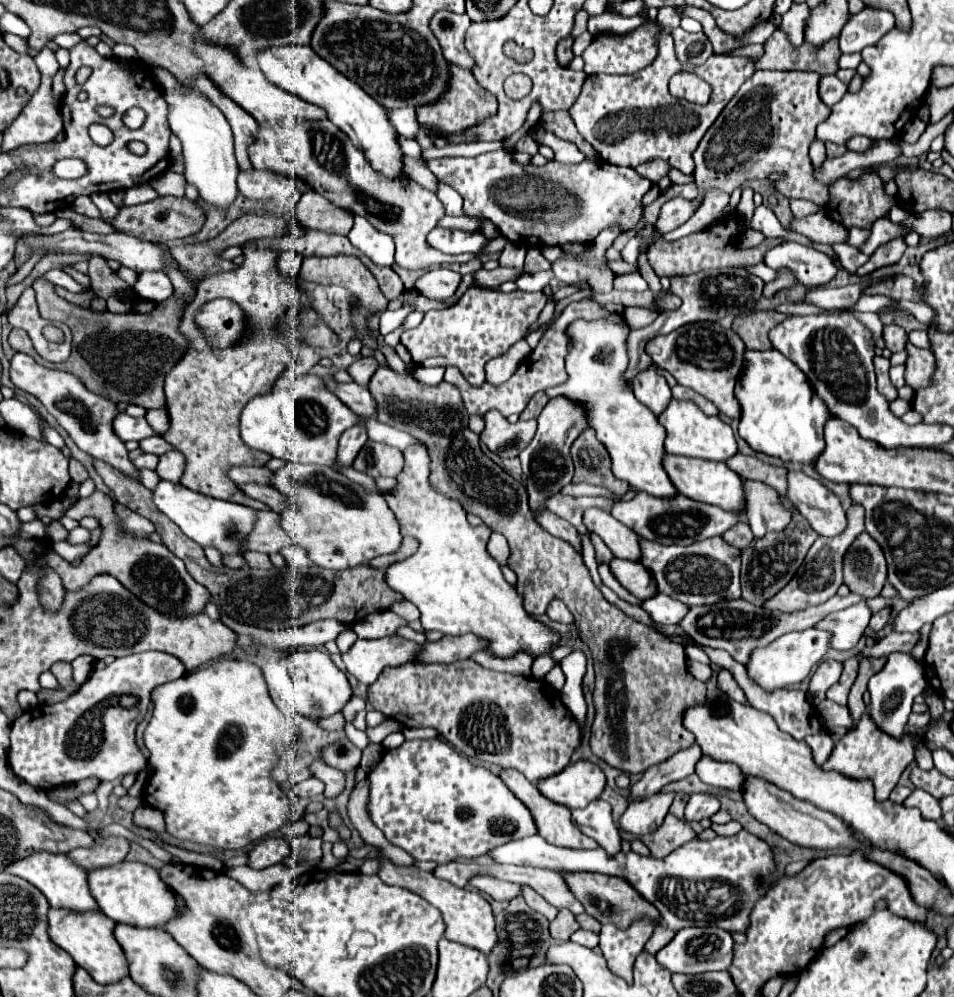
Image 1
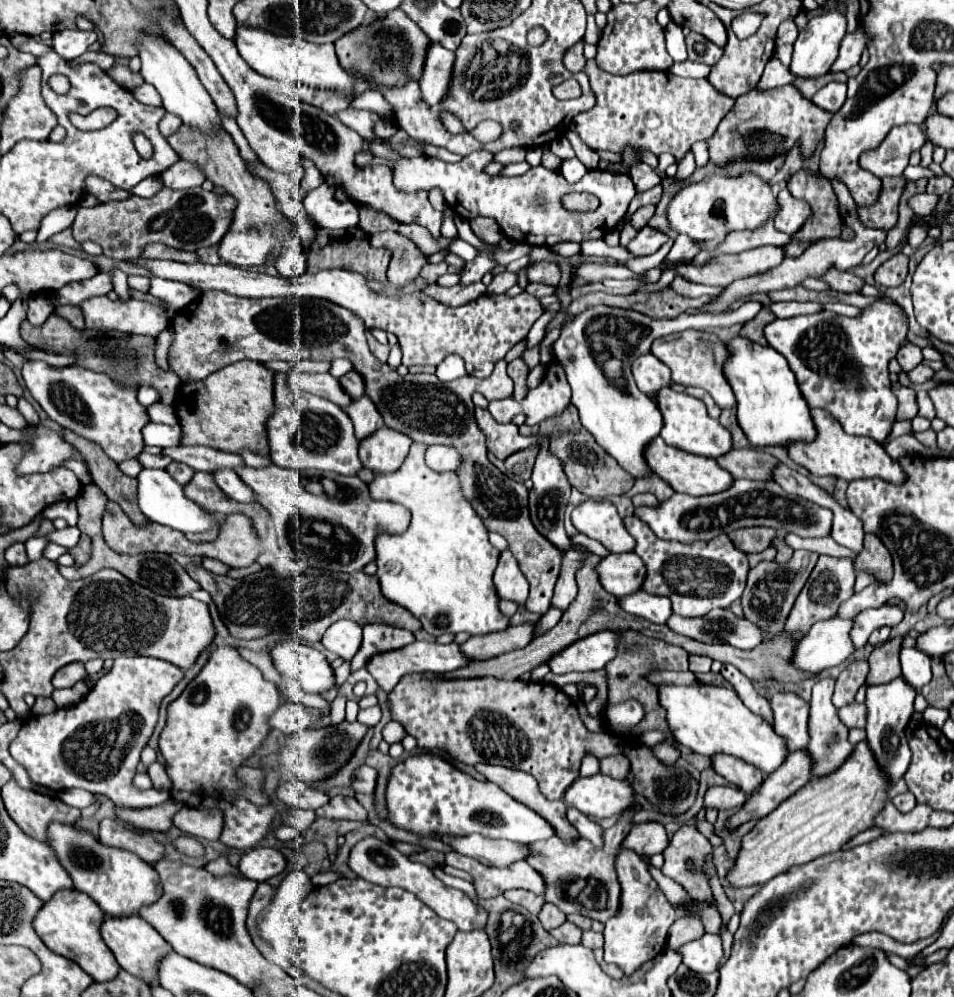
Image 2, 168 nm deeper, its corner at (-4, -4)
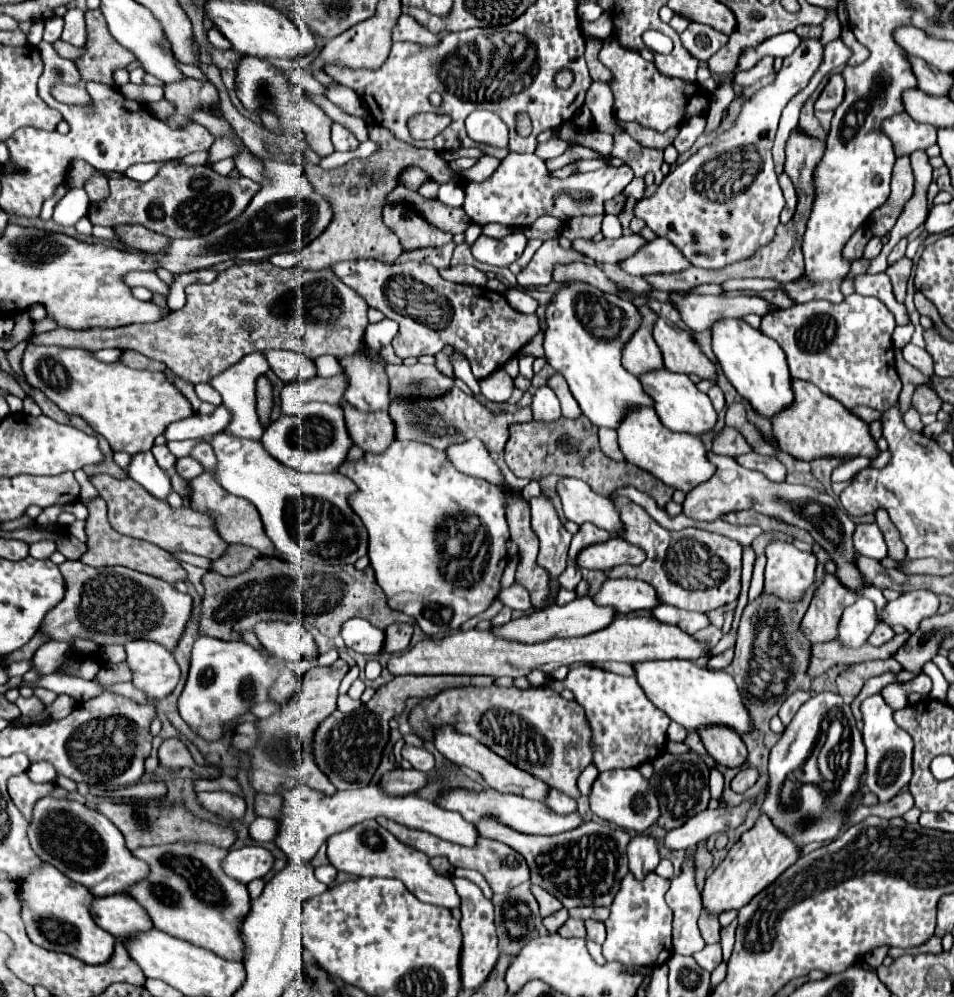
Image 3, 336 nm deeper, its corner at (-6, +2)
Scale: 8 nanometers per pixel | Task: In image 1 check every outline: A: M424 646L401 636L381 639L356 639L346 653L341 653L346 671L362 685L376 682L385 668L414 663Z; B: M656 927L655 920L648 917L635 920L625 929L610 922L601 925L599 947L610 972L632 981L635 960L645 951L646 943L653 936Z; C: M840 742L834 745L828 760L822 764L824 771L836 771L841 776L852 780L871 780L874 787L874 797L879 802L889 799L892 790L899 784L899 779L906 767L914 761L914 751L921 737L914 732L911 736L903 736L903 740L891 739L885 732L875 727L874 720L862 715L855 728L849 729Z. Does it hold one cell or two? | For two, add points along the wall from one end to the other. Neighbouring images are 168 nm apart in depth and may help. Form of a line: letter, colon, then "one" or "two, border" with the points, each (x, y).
A: one
B: one
C: one

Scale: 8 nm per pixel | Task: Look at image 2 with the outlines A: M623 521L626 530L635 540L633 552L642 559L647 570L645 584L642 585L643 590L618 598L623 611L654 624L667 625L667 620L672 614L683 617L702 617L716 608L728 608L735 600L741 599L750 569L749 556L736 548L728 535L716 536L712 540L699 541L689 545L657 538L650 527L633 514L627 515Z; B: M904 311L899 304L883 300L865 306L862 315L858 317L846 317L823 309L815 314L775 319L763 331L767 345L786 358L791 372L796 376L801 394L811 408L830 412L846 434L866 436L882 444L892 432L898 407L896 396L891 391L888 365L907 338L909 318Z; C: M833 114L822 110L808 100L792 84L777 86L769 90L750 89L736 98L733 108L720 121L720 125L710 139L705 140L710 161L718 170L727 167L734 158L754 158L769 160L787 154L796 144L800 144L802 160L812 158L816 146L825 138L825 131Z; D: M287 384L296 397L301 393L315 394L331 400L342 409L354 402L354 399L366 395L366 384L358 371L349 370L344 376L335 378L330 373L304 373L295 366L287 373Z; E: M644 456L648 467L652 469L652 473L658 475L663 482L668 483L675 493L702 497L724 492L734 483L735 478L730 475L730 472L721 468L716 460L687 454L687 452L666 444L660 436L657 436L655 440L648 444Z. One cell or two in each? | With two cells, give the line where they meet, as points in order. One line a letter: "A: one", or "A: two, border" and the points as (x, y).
A: two, border (643, 588), (649, 593), (664, 595), (669, 600), (674, 613)
B: one
C: one
D: two, border (339, 379), (338, 382), (341, 387), (353, 399)
E: one

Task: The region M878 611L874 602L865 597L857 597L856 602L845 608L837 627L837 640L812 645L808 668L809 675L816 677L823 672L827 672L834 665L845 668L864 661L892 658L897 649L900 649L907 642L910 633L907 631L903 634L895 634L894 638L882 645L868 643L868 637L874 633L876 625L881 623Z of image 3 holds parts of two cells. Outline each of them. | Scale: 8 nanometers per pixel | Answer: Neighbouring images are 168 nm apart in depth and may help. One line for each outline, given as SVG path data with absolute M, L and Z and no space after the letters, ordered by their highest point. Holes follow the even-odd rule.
M857 597L856 602L844 609L837 627L837 641L849 648L859 648L870 637L876 625L881 623L874 602L865 597Z
M908 631L903 634L895 634L894 638L882 645L873 645L866 641L859 648L845 647L837 640L814 644L811 648L809 675L816 677L827 672L834 665L845 668L864 661L890 659L895 655L897 649L907 642L909 635Z

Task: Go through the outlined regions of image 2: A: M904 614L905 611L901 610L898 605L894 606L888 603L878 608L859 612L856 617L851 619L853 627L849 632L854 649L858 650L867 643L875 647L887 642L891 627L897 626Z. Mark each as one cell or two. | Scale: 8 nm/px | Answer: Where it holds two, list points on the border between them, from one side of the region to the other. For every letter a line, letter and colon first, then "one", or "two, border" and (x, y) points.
A: two, border (890, 627), (880, 626), (874, 629), (868, 637), (868, 642)

